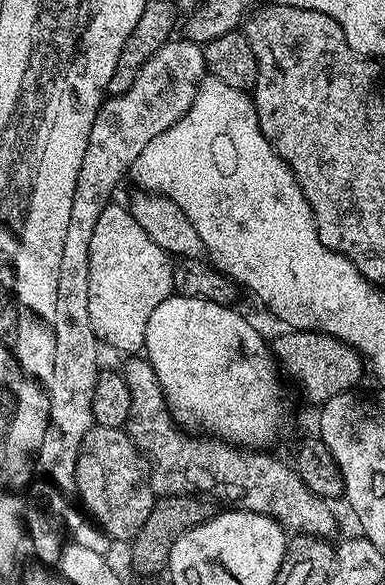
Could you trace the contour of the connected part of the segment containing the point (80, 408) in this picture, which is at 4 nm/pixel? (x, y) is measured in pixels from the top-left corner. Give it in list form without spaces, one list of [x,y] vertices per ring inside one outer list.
[[[170,39],[142,65],[138,77],[131,87],[122,93],[112,94],[101,102],[101,109],[95,115],[95,123],[91,127],[91,135],[87,139],[87,151],[83,154],[83,167],[79,167],[75,199],[71,203],[71,223],[67,223],[67,239],[63,239],[63,260],[59,262],[59,283],[55,301],[55,319],[53,334],[55,335],[55,367],[53,379],[48,385],[49,390],[49,430],[43,435],[43,443],[38,453],[39,469],[46,478],[62,491],[76,490],[76,467],[79,463],[79,447],[83,443],[83,435],[93,426],[91,411],[91,395],[95,395],[95,379],[99,372],[97,365],[97,345],[99,336],[91,323],[91,311],[87,311],[89,298],[89,248],[91,235],[95,231],[95,223],[99,223],[99,215],[114,200],[113,192],[117,184],[132,170],[135,159],[143,155],[143,147],[155,139],[155,135],[163,135],[167,127],[181,120],[191,107],[197,94],[197,86],[205,80],[205,51],[194,41]]]

